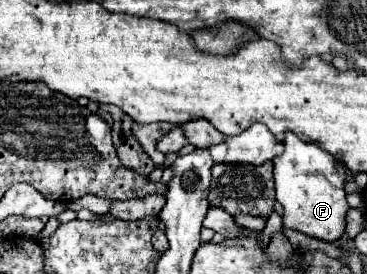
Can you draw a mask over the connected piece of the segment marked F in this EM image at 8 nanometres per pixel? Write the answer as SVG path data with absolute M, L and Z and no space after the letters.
M289 133L285 137L285 151L279 159L273 159L275 165L275 187L277 187L277 201L283 205L283 225L287 229L305 233L307 237L315 237L321 241L335 241L341 239L347 225L347 201L345 201L345 165L337 163L327 151L317 145L307 145L297 135Z

